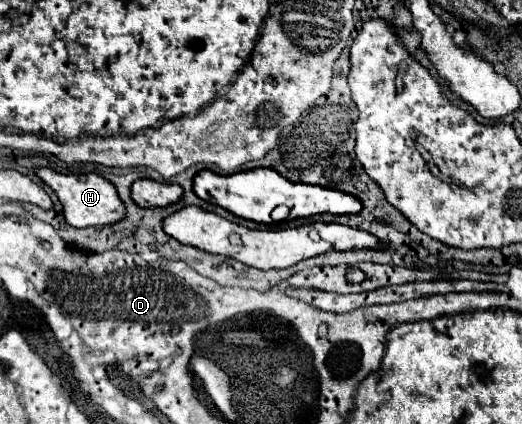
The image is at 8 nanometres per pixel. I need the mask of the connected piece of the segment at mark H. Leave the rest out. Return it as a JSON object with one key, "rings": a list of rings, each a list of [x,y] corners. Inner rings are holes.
{"rings":[[[39,167],[35,169],[37,177],[41,177],[43,183],[47,183],[55,195],[59,197],[59,203],[63,207],[65,221],[73,227],[99,227],[99,225],[113,225],[125,217],[125,205],[119,199],[115,187],[95,173],[69,174],[57,173],[49,167]]]}

